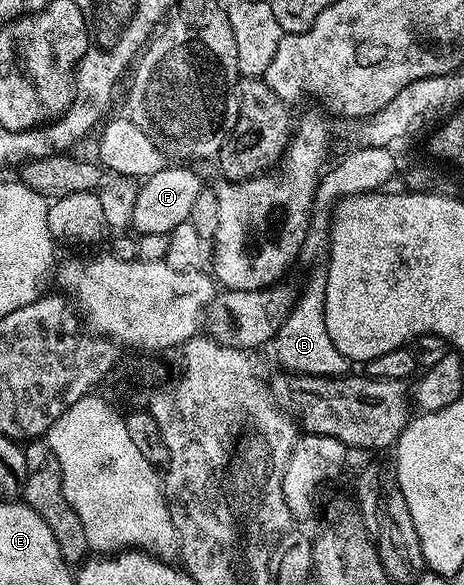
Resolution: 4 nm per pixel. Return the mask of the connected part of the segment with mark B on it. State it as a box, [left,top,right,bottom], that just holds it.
[272,221,351,378]

